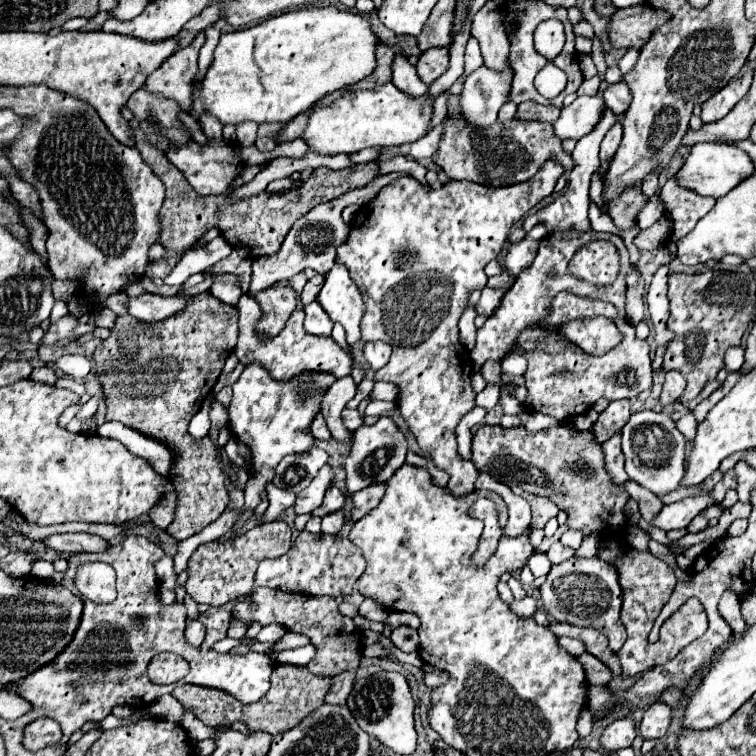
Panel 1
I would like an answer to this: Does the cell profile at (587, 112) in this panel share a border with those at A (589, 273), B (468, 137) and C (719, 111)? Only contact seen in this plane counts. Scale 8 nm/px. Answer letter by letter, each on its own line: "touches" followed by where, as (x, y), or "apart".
A: apart
B: touches (555, 133)
C: apart

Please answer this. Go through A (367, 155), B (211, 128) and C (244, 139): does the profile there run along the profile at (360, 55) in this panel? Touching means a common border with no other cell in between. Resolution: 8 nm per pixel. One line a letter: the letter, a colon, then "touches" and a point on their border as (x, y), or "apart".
A: apart
B: touches (212, 116)
C: touches (248, 120)

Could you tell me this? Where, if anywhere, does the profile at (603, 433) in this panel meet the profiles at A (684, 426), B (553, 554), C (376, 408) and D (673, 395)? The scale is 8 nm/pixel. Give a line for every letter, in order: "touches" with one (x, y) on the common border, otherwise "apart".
A: apart
B: apart
C: apart
D: apart

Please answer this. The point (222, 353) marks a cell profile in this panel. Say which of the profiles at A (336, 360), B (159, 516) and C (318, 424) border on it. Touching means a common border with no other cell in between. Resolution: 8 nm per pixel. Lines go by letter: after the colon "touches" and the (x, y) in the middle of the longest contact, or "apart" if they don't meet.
A: touches (238, 328)
B: touches (174, 510)
C: apart

